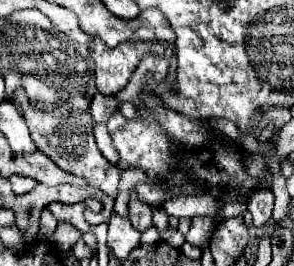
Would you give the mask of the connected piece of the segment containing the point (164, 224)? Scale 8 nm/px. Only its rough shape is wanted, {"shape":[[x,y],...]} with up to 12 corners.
{"shape":[[153,209],[153,225],[163,233],[169,229],[169,215]]}

